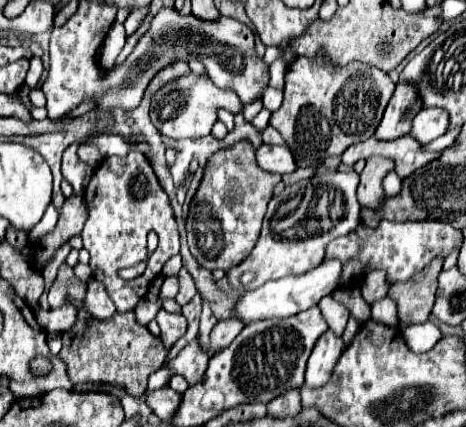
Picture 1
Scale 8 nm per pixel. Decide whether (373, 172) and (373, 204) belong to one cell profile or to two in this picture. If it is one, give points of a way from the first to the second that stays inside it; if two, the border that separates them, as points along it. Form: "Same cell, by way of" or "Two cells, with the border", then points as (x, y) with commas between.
Same cell, by way of (371, 188)

